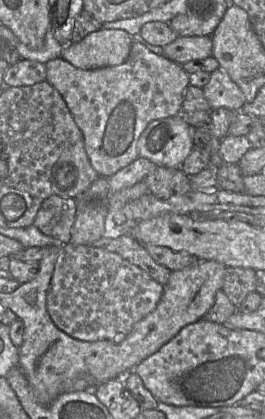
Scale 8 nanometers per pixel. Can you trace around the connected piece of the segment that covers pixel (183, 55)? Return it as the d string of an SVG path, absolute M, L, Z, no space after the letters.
M178 36L163 46L163 56L180 65L212 55L211 36Z

